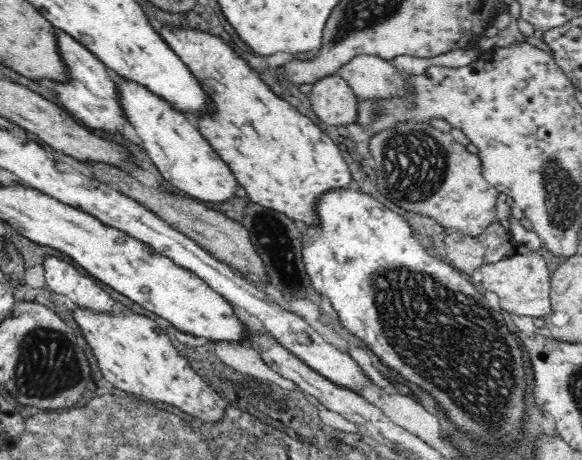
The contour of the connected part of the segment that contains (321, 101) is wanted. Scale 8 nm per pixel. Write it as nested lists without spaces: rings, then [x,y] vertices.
[[[325,76],[313,83],[309,104],[323,122],[337,125],[356,124],[359,99],[341,76]]]

